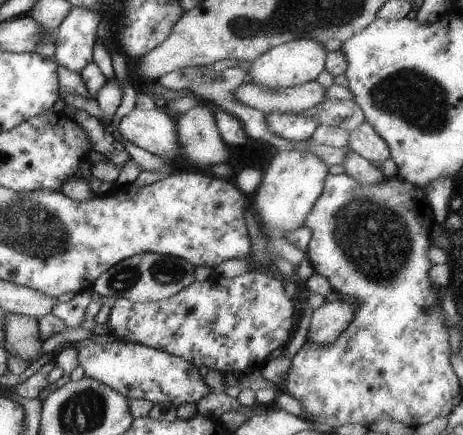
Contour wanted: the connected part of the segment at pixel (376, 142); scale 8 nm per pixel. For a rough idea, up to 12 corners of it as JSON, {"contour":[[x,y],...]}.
{"contour":[[367,122],[349,132],[348,147],[380,165],[388,145]]}

